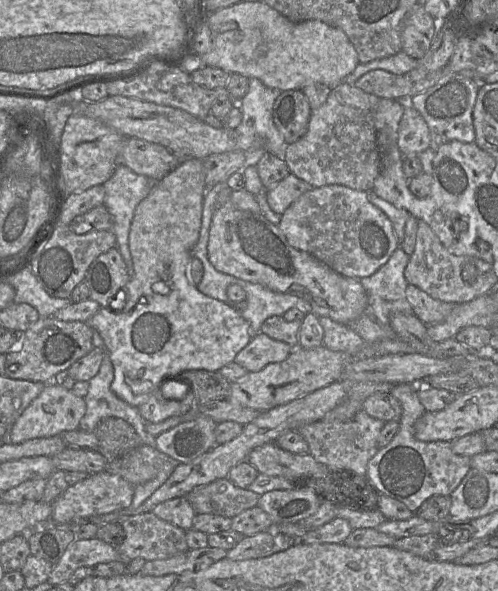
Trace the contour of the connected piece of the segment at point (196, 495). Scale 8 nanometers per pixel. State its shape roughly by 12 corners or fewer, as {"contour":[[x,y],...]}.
{"contour":[[227,477],[185,497],[196,514],[231,519],[260,498]]}

